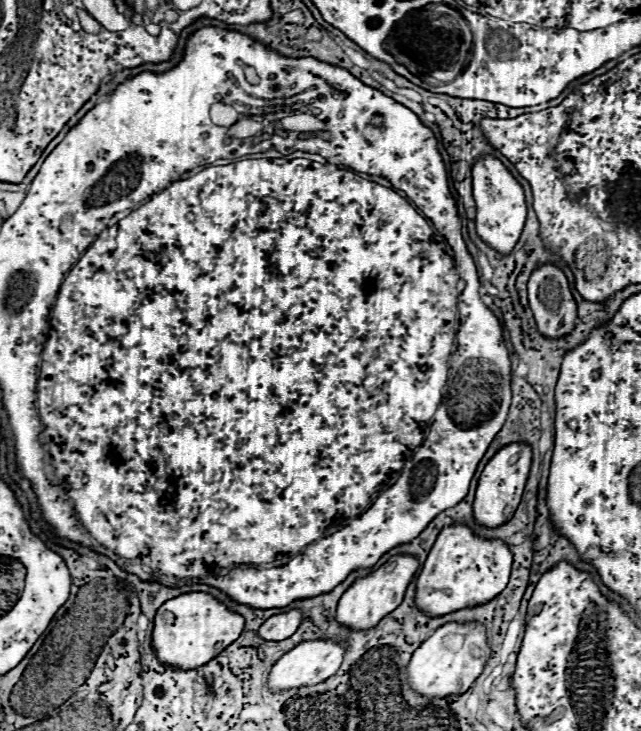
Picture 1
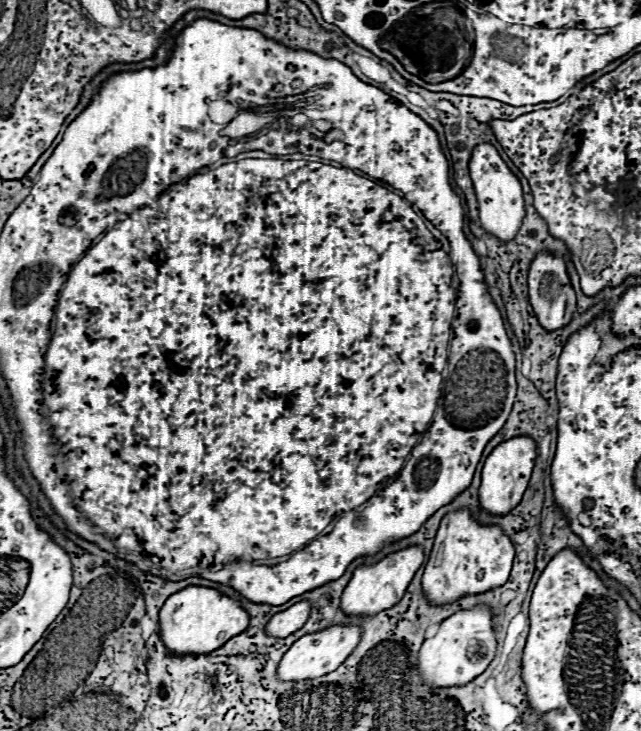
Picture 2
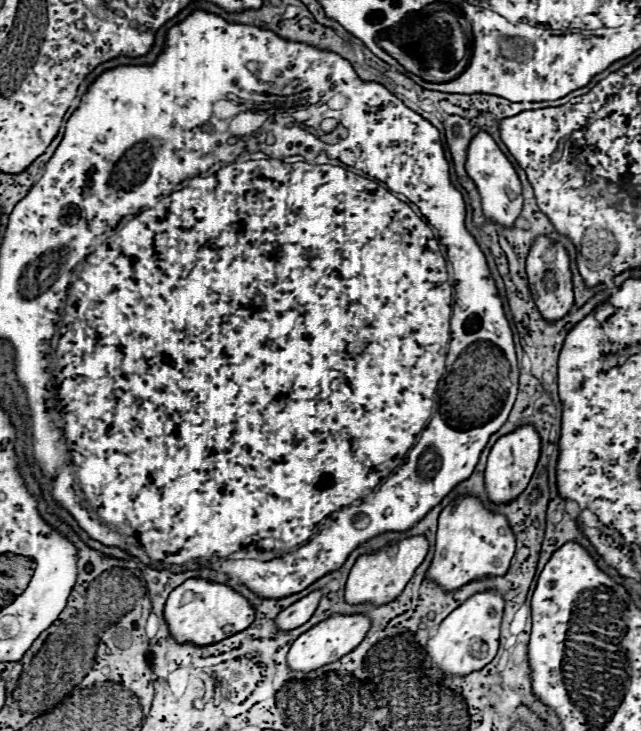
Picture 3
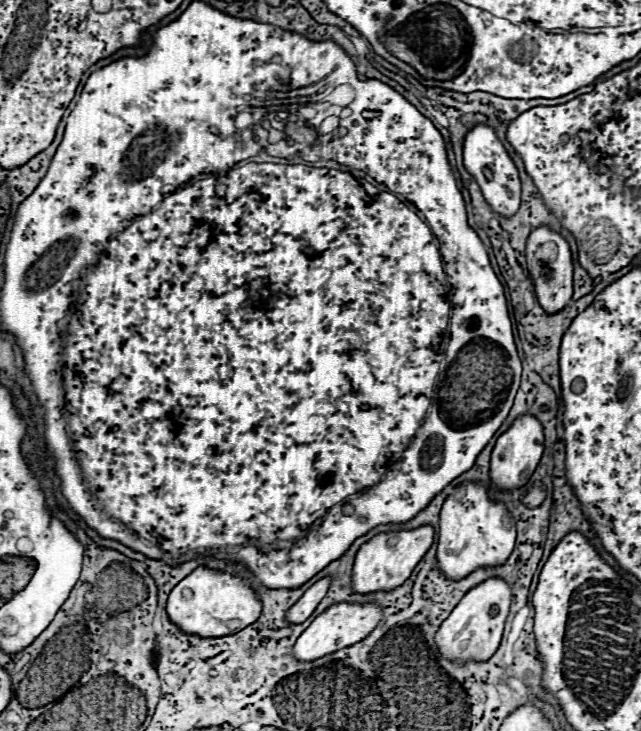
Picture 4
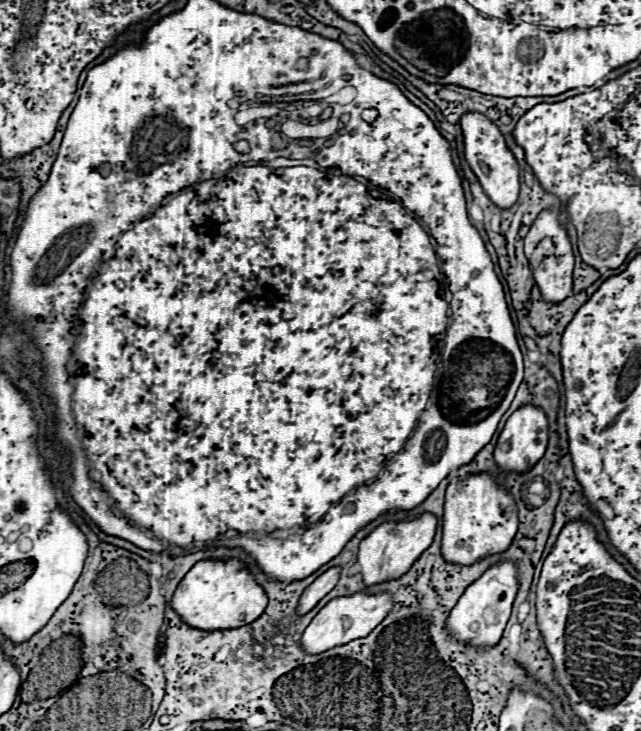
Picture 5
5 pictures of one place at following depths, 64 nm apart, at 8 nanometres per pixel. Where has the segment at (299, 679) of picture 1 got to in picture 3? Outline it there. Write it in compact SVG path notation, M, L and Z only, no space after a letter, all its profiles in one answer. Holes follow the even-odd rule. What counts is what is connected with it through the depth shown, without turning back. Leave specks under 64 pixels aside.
M338 612L330 614L328 618L324 618L322 622L318 622L310 630L306 630L292 644L292 648L288 652L288 668L310 672L310 670L318 670L324 664L338 660L340 656L348 654L350 650L354 650L364 640L370 626L372 626L372 622L370 622L368 614L338 614Z

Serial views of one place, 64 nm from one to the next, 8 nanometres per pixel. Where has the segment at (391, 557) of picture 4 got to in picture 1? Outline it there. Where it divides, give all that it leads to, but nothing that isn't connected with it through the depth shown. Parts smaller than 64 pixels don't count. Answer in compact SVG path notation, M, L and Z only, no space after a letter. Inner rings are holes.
M398 554L398 556L392 556L384 566L372 570L370 574L362 576L362 578L356 578L354 584L342 594L342 598L338 602L336 620L354 630L376 626L386 614L390 614L392 610L396 610L396 606L400 606L404 592L412 580L412 576L416 574L418 566L420 566L418 556Z

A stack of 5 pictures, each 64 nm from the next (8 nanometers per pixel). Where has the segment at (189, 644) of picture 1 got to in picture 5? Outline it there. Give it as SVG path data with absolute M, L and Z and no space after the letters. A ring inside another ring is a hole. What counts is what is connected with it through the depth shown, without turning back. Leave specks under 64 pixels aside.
M210 558L196 562L186 572L172 598L172 608L184 618L184 622L200 630L224 630L250 624L264 612L266 606L268 596L264 588L254 580L252 572L240 564L238 558Z

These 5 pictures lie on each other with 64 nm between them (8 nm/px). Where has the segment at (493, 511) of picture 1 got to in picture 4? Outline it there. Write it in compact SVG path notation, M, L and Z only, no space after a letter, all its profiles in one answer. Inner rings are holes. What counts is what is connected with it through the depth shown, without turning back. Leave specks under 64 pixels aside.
M522 414L518 416L510 428L498 436L496 446L492 450L492 458L490 458L490 480L494 484L496 490L510 490L510 488L518 488L524 486L528 482L528 478L532 476L532 472L536 470L540 458L544 452L544 426L542 422L534 416L534 414Z

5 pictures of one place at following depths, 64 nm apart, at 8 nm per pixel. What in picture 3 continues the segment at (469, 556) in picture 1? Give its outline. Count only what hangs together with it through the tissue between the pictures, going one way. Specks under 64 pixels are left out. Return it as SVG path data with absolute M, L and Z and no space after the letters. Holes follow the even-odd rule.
M458 496L438 518L436 552L428 578L438 582L444 590L454 590L482 576L502 576L510 566L514 550L514 534L504 514L488 510L476 496Z

